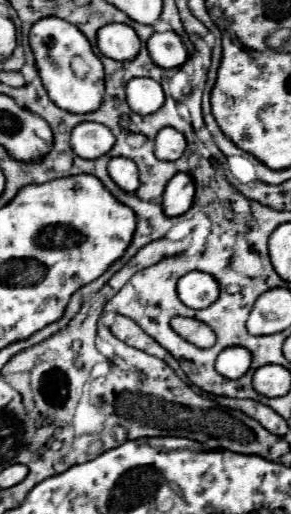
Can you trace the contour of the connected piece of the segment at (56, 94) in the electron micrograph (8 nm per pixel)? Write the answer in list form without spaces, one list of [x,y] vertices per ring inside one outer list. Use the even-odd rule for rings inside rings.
[[[59,17],[39,19],[33,25],[31,33],[29,33],[29,43],[31,43],[31,49],[35,53],[37,71],[41,75],[43,87],[45,87],[49,99],[57,107],[61,107],[65,111],[71,111],[71,113],[91,113],[101,105],[101,99],[103,99],[103,93],[105,93],[103,63],[93,53],[91,43],[87,41],[87,37],[75,25],[71,25],[71,23],[67,23],[67,21],[59,19]],[[75,55],[83,57],[87,61],[87,65],[91,67],[91,71],[87,73],[85,79],[75,77],[75,73],[71,69],[71,59]]]

